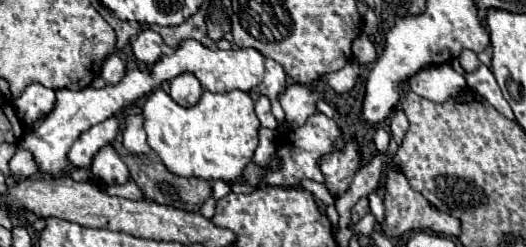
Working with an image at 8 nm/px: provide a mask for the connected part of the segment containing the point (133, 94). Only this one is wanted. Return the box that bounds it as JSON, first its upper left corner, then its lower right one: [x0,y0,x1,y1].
[19,38,290,174]

